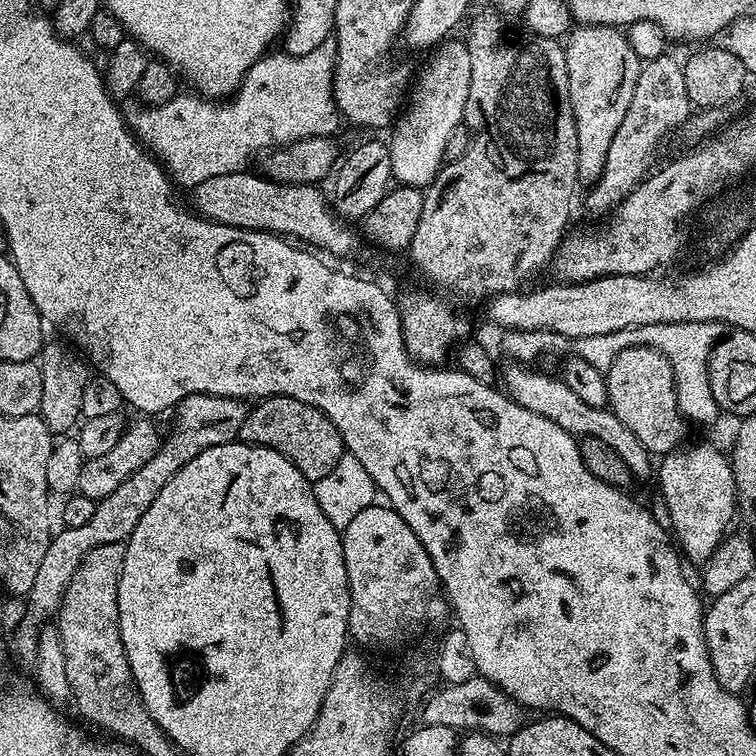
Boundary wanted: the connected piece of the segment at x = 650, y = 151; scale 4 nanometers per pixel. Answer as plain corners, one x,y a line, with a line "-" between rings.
670,54
643,61
638,74
638,86
634,86
634,98
630,98
630,110
626,110
626,118
622,118
622,126
618,126
614,142
610,142
606,166
602,166
602,174
587,189
589,210
608,214
626,199
653,171
657,163
656,155
664,139
671,132
678,131
683,124
685,127
693,112
694,105
686,94
683,63
679,59
676,61

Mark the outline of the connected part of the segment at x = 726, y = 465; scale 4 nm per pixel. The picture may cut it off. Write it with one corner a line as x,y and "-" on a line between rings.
690,444
667,453
661,459
664,460
661,464
659,461
658,476
660,472
660,492
664,495
665,506
668,507
669,521
667,520
667,523
670,528
670,523
672,523
671,531
674,533
675,543
685,561
693,560
697,566
703,566
711,560
720,543
729,535
728,527
731,526
732,519
737,519
736,479
732,473
731,459
725,453
723,456
712,444

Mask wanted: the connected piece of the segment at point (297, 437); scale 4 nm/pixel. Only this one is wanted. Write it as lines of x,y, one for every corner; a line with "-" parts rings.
270,396
253,403
240,427
239,439
246,444
278,450
278,454
294,462
304,477
313,482
330,474
346,453
342,434
338,434
324,411
289,396

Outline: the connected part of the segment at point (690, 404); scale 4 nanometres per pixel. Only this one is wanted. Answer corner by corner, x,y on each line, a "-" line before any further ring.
708,320
706,323
650,323
650,336
652,336
652,340
656,340
654,349
657,352
661,352
671,364
676,401
678,402
680,412
689,421
694,420
700,424
712,424
717,418
721,417
721,410
717,406
713,398
713,391
710,388
708,362
713,346
722,337
728,335
729,331
730,326
727,323
720,323
717,320

